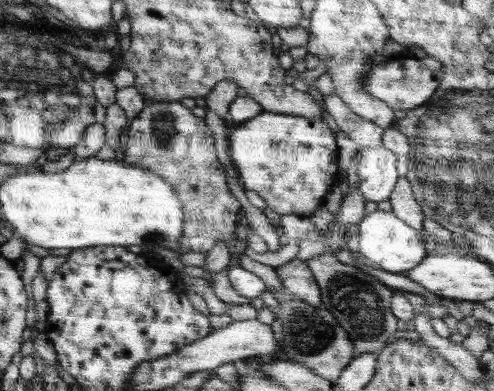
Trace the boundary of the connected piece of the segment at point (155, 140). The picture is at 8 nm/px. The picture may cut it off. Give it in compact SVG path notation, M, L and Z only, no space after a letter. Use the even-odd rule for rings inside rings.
M152 102L136 115L136 118L129 126L127 134L127 147L124 150L123 163L146 167L154 171L159 177L170 183L179 201L182 203L182 212L184 217L182 227L182 238L178 241L178 248L175 253L179 256L197 252L207 255L220 241L227 244L229 254L235 256L233 251L235 244L235 229L237 225L237 213L242 205L240 201L231 193L226 182L226 173L222 163L216 154L216 143L212 136L212 131L205 124L205 118L197 117L189 108L185 108L180 102Z

